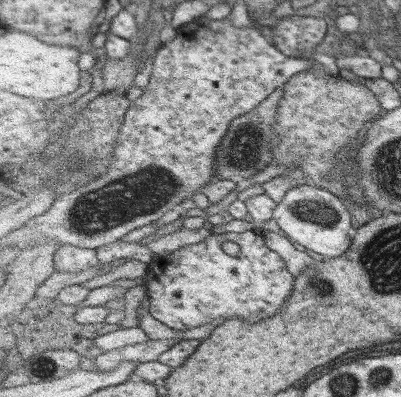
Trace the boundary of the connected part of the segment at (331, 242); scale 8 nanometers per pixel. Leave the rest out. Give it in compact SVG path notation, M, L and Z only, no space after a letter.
M308 181L299 184L287 192L283 200L277 205L273 219L277 222L278 226L281 227L281 230L287 234L289 240L293 240L307 249L321 254L325 258L335 258L335 256L338 257L341 256L341 254L345 254L345 252L349 250L354 236L358 233L357 229L353 228L351 212L347 212L347 204L341 202L341 197L332 193L330 190L316 187Z

